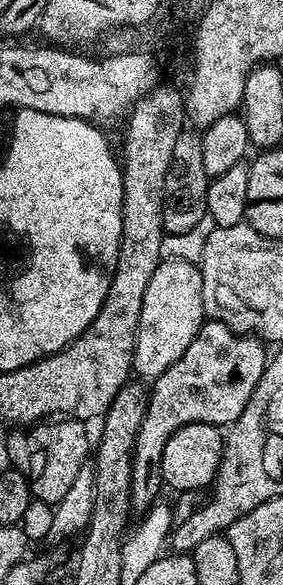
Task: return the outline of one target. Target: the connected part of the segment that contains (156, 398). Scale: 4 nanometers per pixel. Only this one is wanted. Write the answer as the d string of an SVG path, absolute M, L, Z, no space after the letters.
M208 320L200 325L198 334L190 346L186 346L186 354L170 366L161 376L155 377L148 394L148 406L146 414L142 420L142 426L136 435L134 442L134 454L132 455L132 485L130 486L130 498L132 499L133 509L137 513L143 514L152 505L157 503L160 488L162 489L162 450L166 450L166 442L182 426L187 424L215 424L217 426L231 426L246 410L246 402L250 402L250 394L254 394L254 386L264 373L266 363L265 345L255 336L241 334L230 330L222 322Z

